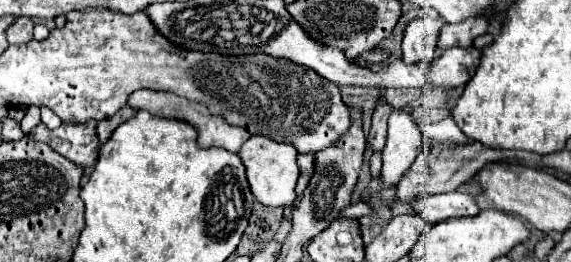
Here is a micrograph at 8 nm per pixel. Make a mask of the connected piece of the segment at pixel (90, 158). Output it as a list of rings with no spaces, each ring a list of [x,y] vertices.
[[[86,121],[82,125],[60,125],[52,131],[44,125],[36,125],[30,131],[30,137],[48,143],[54,151],[58,151],[80,167],[94,165],[100,153],[100,141],[96,135],[94,121]]]

